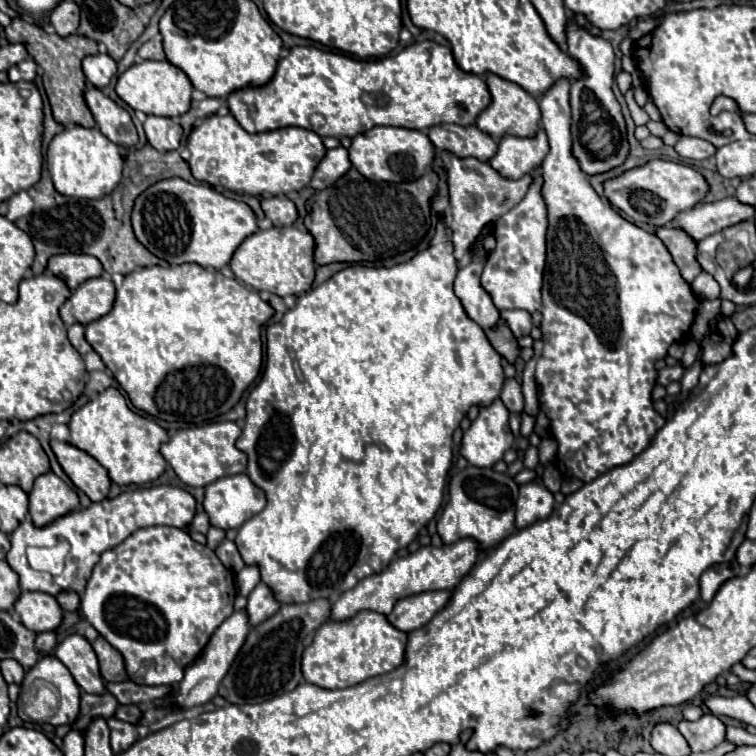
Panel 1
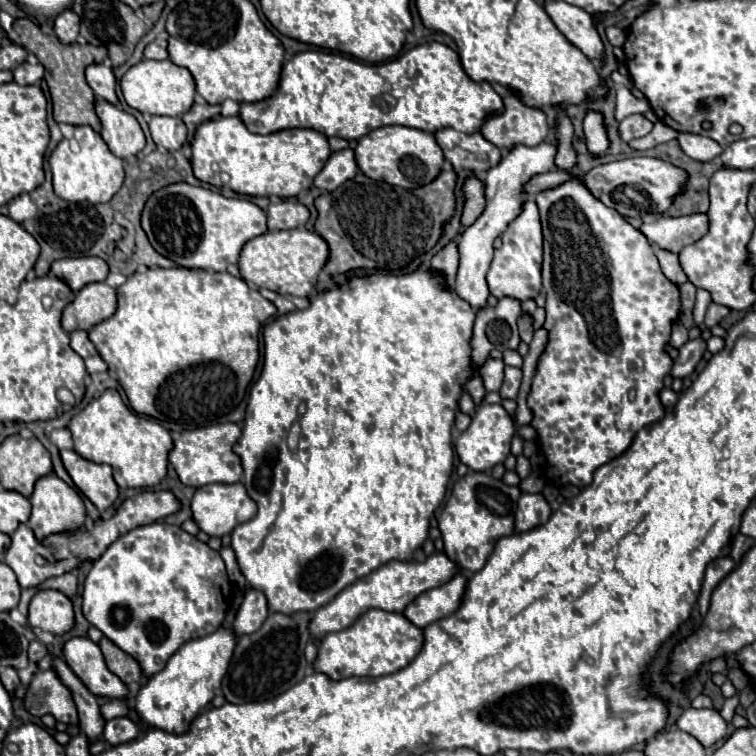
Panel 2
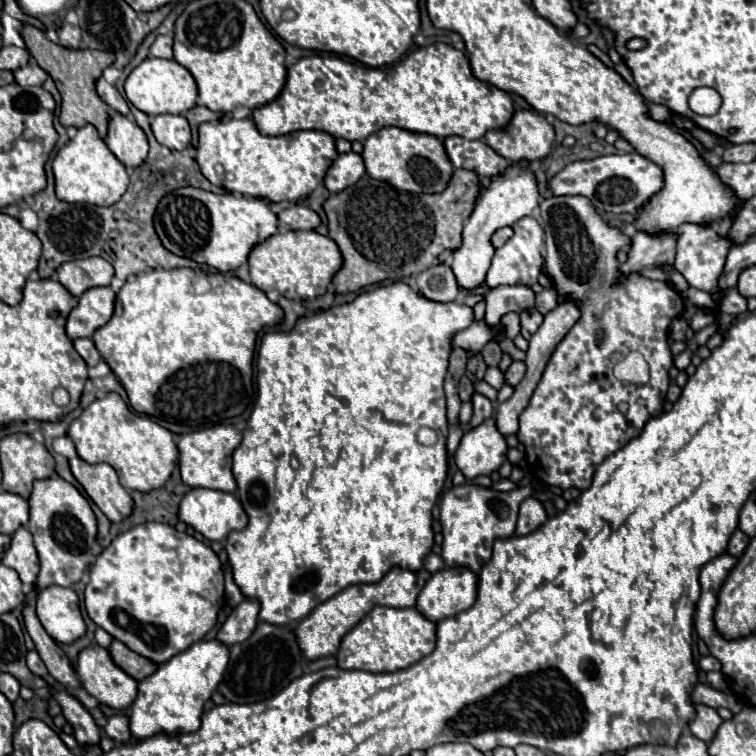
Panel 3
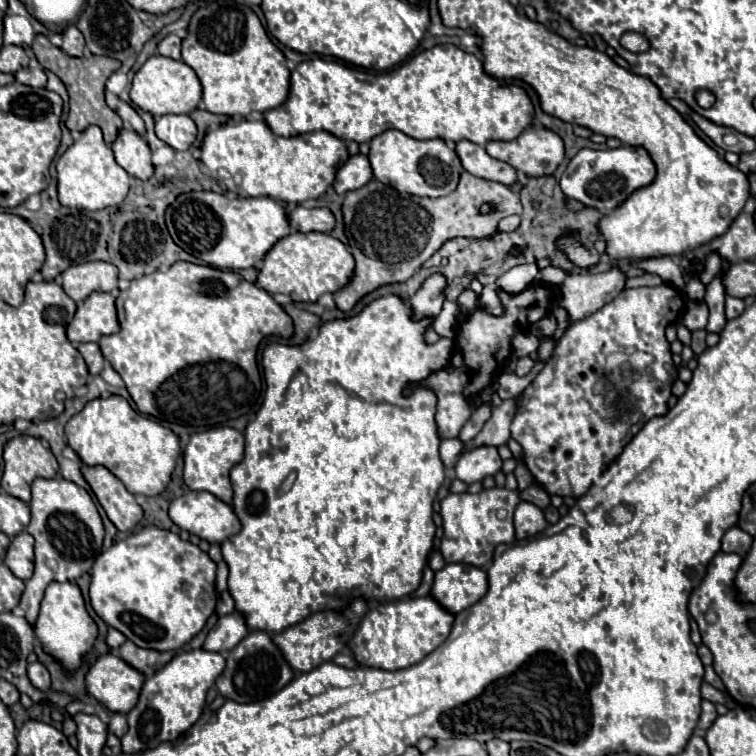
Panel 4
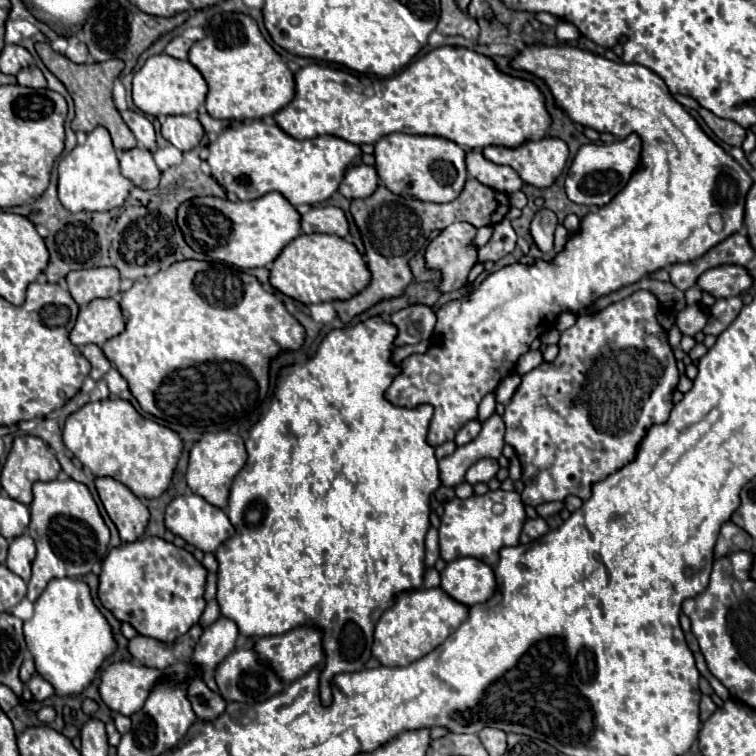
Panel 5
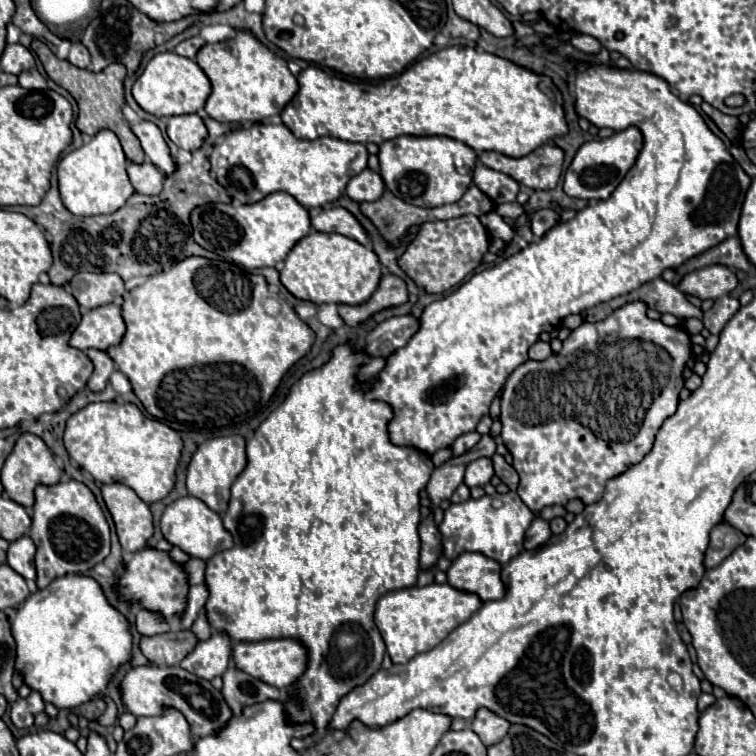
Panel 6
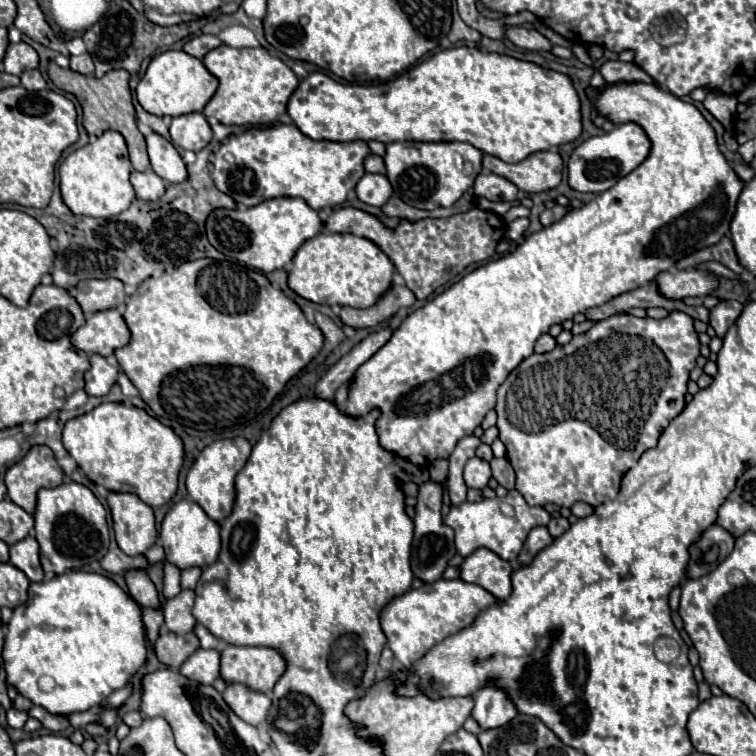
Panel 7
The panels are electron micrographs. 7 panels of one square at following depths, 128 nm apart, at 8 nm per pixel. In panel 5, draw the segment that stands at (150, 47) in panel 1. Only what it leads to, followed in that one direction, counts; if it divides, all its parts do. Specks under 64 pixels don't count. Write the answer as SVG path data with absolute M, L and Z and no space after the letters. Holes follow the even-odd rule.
M178 36L178 38L174 38L174 40L166 46L164 52L170 54L170 56L174 56L174 58L178 58L178 60L188 60L188 50L190 50L190 46L192 46L192 40Z

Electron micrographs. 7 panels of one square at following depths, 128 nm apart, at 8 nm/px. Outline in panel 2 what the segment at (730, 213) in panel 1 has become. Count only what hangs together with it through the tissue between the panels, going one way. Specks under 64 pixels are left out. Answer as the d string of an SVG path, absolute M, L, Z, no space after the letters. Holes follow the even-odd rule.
M642 214L640 232L648 238L654 248L662 248L668 252L678 252L680 248L694 244L708 230L706 214L692 216L669 217Z

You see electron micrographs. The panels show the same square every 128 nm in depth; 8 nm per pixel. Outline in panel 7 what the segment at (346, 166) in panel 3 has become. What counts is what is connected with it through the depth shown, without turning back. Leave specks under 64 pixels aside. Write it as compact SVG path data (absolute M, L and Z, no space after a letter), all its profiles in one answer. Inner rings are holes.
M364 174L356 184L356 194L370 206L384 206L392 196L392 186L384 174Z

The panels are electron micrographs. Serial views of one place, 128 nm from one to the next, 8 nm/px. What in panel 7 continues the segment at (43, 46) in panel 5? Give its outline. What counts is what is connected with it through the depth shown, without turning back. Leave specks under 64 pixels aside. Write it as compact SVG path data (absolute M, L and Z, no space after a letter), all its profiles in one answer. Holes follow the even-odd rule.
M50 62L50 66L48 66L48 76L50 76L50 80L54 82L56 88L66 90L66 92L70 92L78 98L78 102L82 106L82 112L84 112L82 124L88 130L88 134L100 136L106 130L120 132L126 138L134 170L144 172L144 170L150 168L150 160L148 160L148 154L146 154L146 140L144 140L144 136L140 134L140 130L136 126L136 110L132 106L132 96L130 96L130 86L128 86L130 74L126 70L108 72L108 86L102 80L94 78L94 76L82 76L74 70L60 68L54 62Z

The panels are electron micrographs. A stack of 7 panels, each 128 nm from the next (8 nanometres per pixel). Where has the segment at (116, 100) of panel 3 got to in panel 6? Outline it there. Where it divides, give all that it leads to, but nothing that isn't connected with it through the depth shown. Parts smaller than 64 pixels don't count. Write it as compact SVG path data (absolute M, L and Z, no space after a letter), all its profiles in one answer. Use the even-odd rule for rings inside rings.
M140 122L132 126L132 132L138 136L142 150L146 152L146 158L166 176L176 172L176 162L170 154L170 148L160 132L160 128L152 122Z

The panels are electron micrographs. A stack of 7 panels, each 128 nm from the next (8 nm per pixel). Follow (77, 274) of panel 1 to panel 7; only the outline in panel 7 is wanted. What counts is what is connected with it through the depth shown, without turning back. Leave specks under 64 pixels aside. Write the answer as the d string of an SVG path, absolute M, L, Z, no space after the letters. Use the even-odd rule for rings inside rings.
M116 278L108 280L82 280L76 286L78 294L76 300L84 314L92 314L98 310L108 310L108 308L120 308L126 300L124 284Z

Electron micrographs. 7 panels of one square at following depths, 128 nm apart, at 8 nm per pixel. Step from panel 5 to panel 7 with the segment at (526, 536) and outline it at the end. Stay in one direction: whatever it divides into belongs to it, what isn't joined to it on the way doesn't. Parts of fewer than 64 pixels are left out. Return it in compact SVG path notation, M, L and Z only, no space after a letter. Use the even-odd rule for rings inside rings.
M546 526L534 528L534 530L528 534L526 542L524 542L524 548L522 548L520 556L518 556L518 562L520 562L522 566L524 566L524 564L530 564L540 550L544 550L548 544L552 544L552 540L554 540L554 538L552 538L550 532L546 530Z

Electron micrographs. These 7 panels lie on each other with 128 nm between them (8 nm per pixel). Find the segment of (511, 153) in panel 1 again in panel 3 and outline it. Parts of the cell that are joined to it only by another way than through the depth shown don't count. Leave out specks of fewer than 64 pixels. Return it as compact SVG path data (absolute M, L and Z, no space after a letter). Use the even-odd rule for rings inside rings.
M518 162L516 166L508 166L508 170L502 176L492 178L490 186L480 196L472 216L464 224L462 246L458 250L454 250L452 272L462 288L470 290L486 280L486 272L488 272L490 260L494 256L494 248L490 244L490 236L494 234L494 230L514 224L516 220L520 220L524 216L532 216L534 210L538 208L538 200L540 200L540 196L538 196L536 180L534 180L534 174L528 170L528 162ZM520 168L524 168L522 174L520 174Z

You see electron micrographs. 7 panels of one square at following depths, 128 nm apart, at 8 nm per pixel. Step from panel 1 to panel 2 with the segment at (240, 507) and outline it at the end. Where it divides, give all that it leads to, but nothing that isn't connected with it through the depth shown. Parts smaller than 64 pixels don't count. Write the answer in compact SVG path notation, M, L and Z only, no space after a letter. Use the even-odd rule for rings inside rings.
M206 484L192 498L192 518L208 536L224 536L256 514L244 484Z

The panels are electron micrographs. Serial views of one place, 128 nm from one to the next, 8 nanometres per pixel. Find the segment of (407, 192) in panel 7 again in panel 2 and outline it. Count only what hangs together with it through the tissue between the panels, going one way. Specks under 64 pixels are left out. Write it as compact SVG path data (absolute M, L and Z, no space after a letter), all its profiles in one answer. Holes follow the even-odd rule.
M382 126L360 138L356 146L356 162L360 170L372 180L384 180L400 188L420 188L430 184L442 168L444 156L436 144L434 134L406 126Z

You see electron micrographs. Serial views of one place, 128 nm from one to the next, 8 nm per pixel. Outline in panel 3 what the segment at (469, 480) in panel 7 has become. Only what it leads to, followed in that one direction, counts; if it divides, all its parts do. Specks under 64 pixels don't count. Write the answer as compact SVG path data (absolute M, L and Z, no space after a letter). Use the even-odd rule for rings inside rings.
M490 418L464 434L454 454L454 462L466 478L476 478L498 470L506 462L506 452L506 440L498 432L494 418Z

